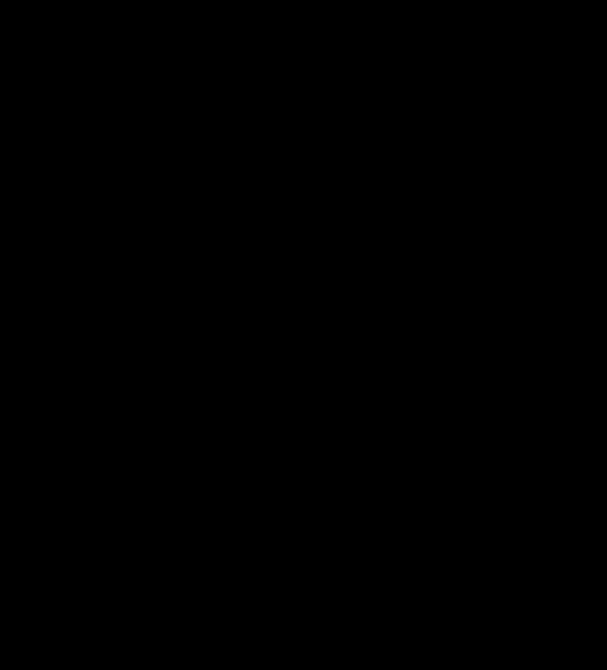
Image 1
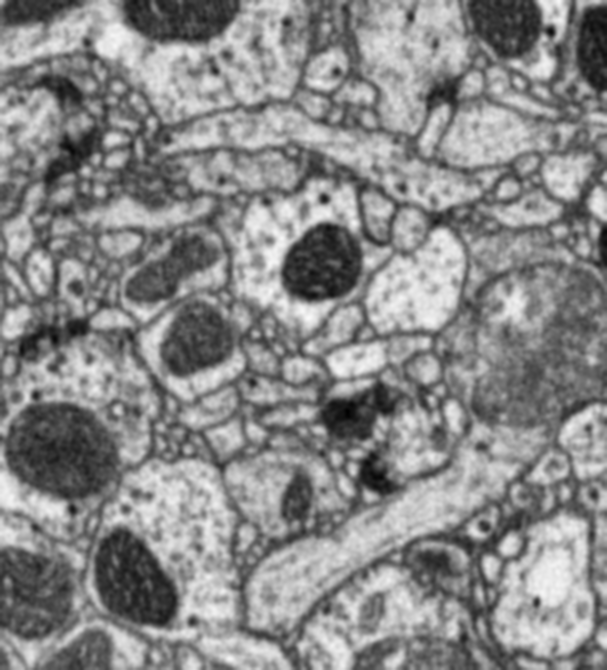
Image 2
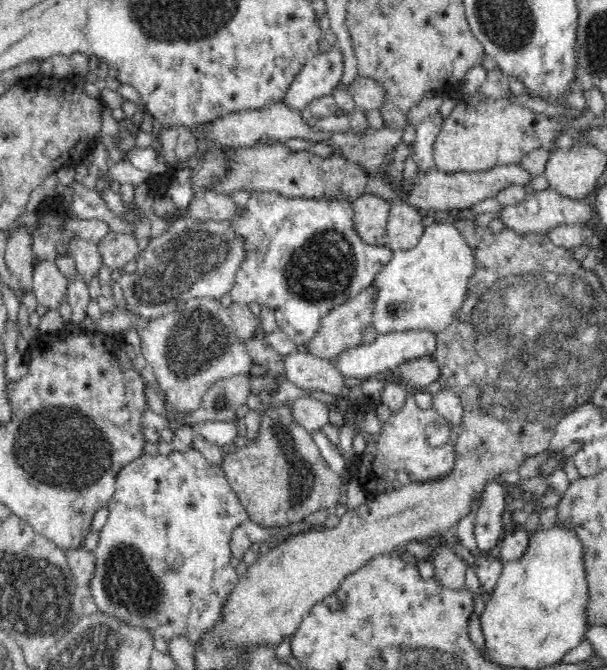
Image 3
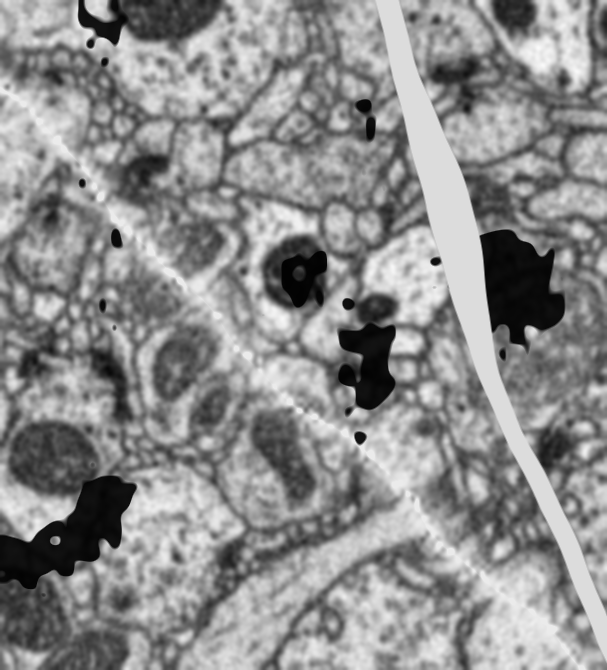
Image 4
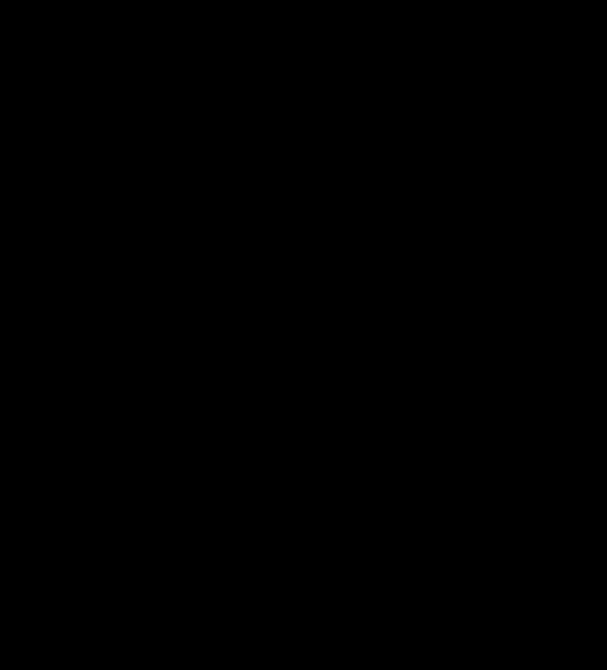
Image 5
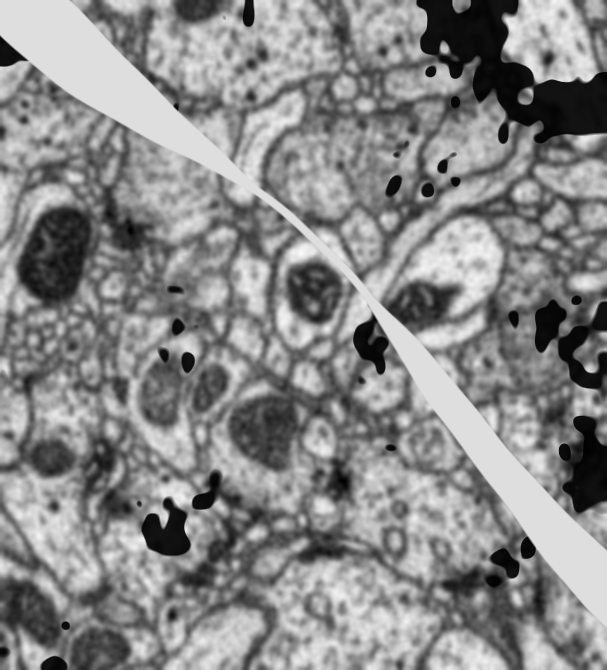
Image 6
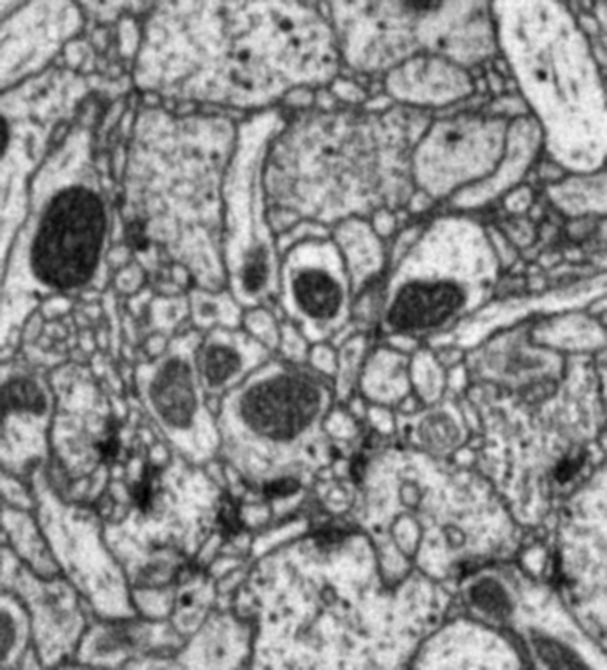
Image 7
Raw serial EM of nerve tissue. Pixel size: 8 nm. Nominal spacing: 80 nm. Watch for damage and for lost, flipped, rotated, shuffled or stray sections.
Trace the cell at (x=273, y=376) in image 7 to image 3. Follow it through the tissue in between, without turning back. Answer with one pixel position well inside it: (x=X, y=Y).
(x=282, y=479)

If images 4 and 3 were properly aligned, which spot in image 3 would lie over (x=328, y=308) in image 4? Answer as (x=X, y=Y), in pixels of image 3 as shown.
(x=351, y=308)

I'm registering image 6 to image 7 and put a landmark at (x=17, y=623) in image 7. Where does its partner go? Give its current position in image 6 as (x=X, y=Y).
(x=7, y=633)

